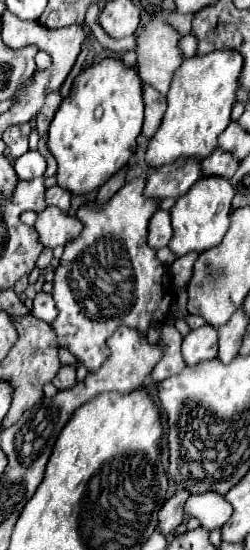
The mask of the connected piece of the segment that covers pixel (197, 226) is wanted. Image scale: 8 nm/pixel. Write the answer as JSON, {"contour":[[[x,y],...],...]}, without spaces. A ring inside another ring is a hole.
{"contour":[[[202,177],[198,179],[186,195],[182,195],[172,207],[172,229],[174,235],[168,243],[176,257],[184,257],[186,253],[204,253],[218,245],[228,231],[230,225],[230,201],[234,197],[234,189],[228,179],[222,177]]]}

